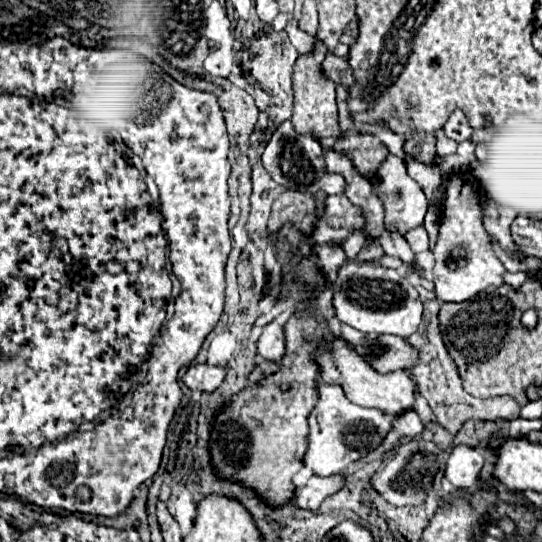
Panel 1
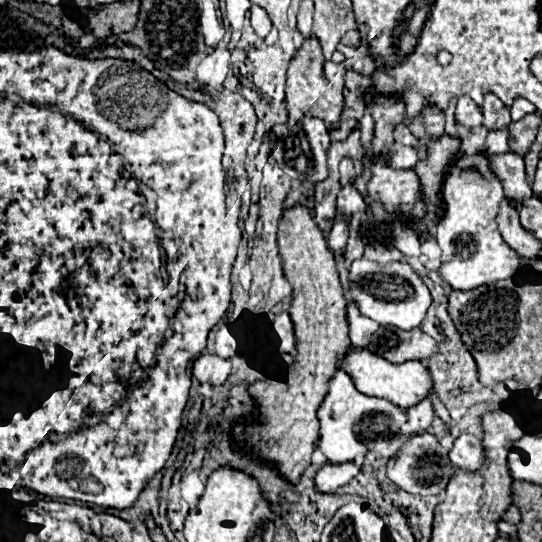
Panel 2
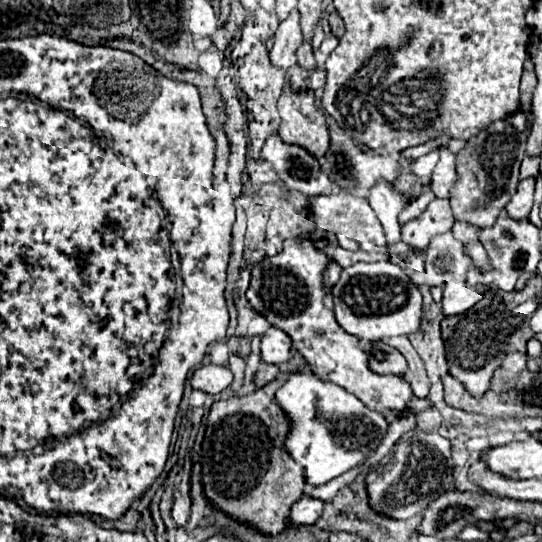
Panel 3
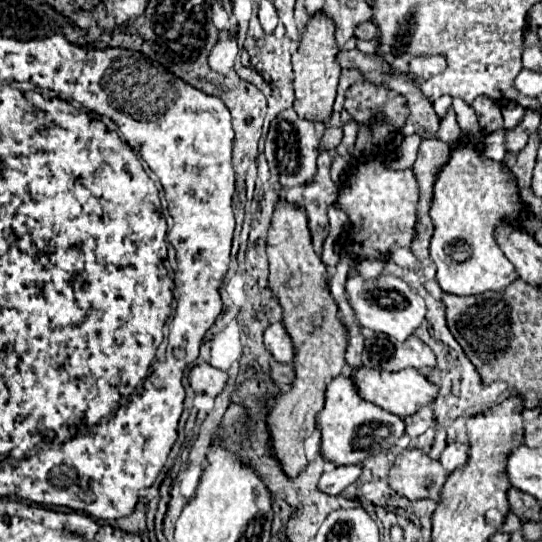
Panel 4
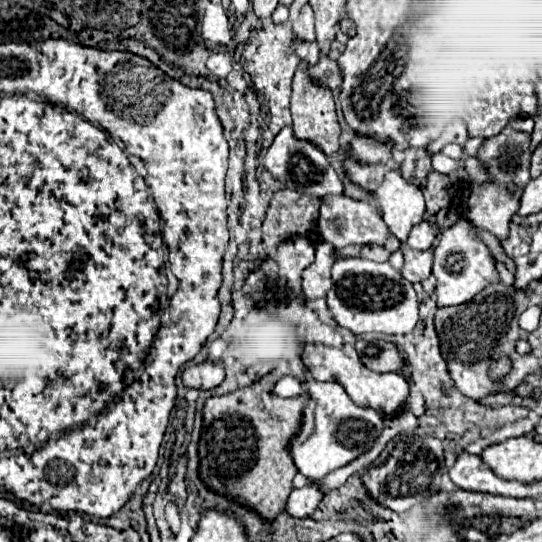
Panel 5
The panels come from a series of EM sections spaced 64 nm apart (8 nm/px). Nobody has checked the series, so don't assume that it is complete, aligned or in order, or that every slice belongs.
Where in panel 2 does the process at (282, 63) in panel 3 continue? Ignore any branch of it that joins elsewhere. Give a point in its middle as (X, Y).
(306, 12)

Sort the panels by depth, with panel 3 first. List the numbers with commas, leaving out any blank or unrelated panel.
3, 5, 1, 2, 4

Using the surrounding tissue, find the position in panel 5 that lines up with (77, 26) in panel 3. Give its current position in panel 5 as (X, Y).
(87, 29)

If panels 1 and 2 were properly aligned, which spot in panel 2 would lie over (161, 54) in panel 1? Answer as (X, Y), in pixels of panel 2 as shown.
(154, 63)

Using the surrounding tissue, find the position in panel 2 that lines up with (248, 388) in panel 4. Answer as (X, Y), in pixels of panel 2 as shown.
(255, 379)

